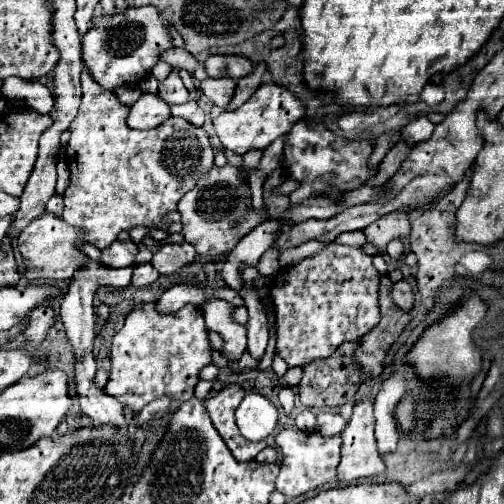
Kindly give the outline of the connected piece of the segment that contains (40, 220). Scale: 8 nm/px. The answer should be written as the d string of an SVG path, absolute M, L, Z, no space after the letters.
M44 213L30 221L30 225L18 235L18 249L26 259L28 277L48 277L48 279L70 279L78 267L88 261L88 255L78 247L84 245L84 229L72 229L62 217Z

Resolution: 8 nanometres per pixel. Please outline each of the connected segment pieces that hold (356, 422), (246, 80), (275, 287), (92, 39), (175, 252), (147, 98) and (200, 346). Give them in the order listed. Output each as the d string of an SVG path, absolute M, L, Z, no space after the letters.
M370 397L362 399L354 407L354 413L340 437L342 459L338 465L338 481L358 483L360 479L374 477L386 471L374 439L374 415Z
M258 63L258 65L254 67L254 71L252 71L248 77L242 77L242 79L238 81L238 87L236 87L234 99L232 99L232 103L230 103L226 109L228 109L228 111L238 109L244 101L248 101L248 99L250 99L250 95L252 95L252 93L262 85L262 81L264 81L266 73L268 73L266 63Z
M330 243L318 255L306 257L298 265L288 269L280 269L274 277L270 289L274 311L276 311L276 325L278 325L278 343L276 349L280 357L292 365L306 365L314 359L324 359L334 353L334 349L344 341L358 341L362 339L380 319L378 311L378 271L372 265L372 257L366 255L362 249L344 247Z
M128 7L118 15L102 17L100 23L92 21L90 31L82 39L82 61L100 85L116 89L120 85L138 85L144 81L160 61L160 55L172 47L172 37L156 7Z
M166 243L152 257L152 265L156 271L170 275L192 265L194 259L196 259L196 251L190 243Z
M142 93L128 115L128 127L132 129L156 129L160 123L172 117L170 105L158 93Z
M146 303L126 317L124 327L112 339L112 373L104 391L134 413L162 397L184 403L194 397L200 371L212 361L210 353L212 347L200 307L184 305L176 313L160 315L152 309L152 303Z

